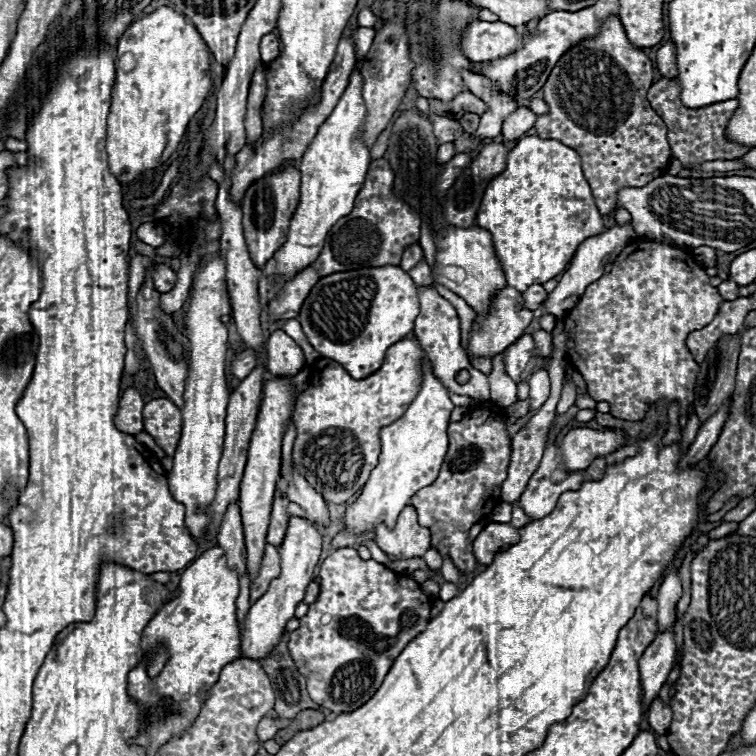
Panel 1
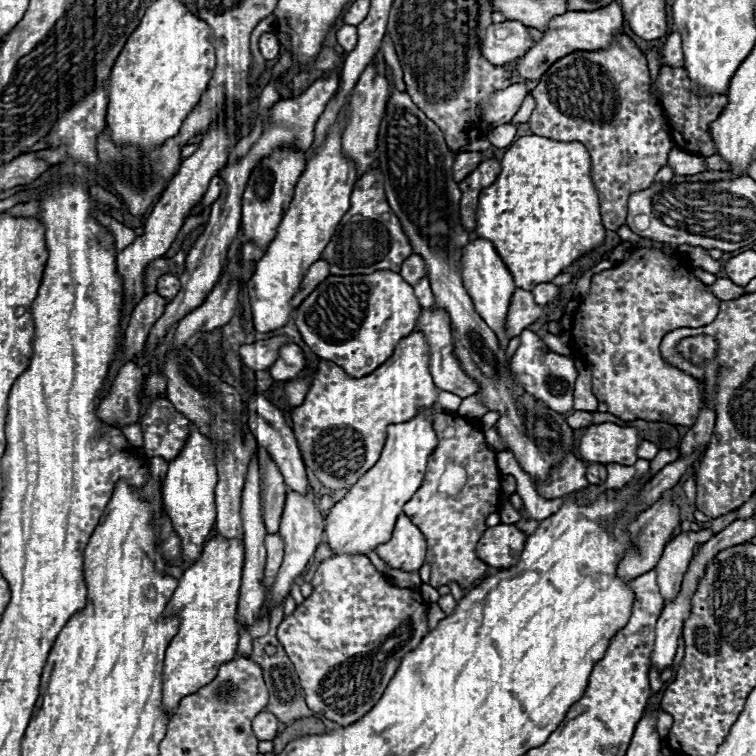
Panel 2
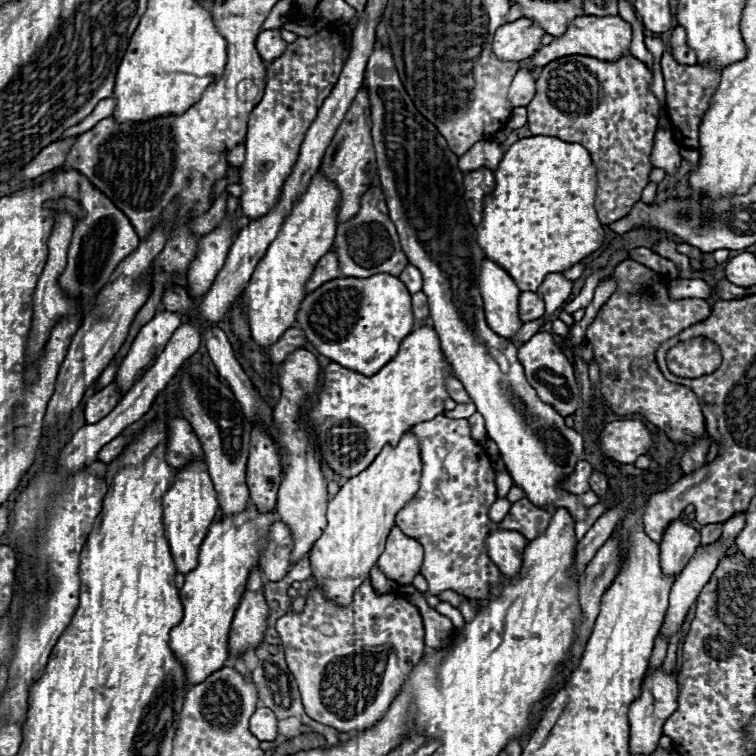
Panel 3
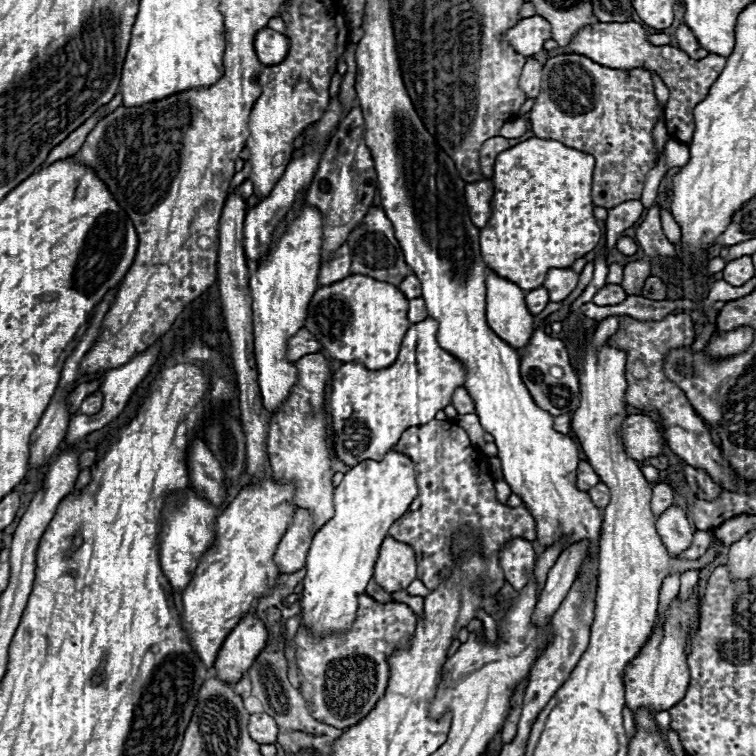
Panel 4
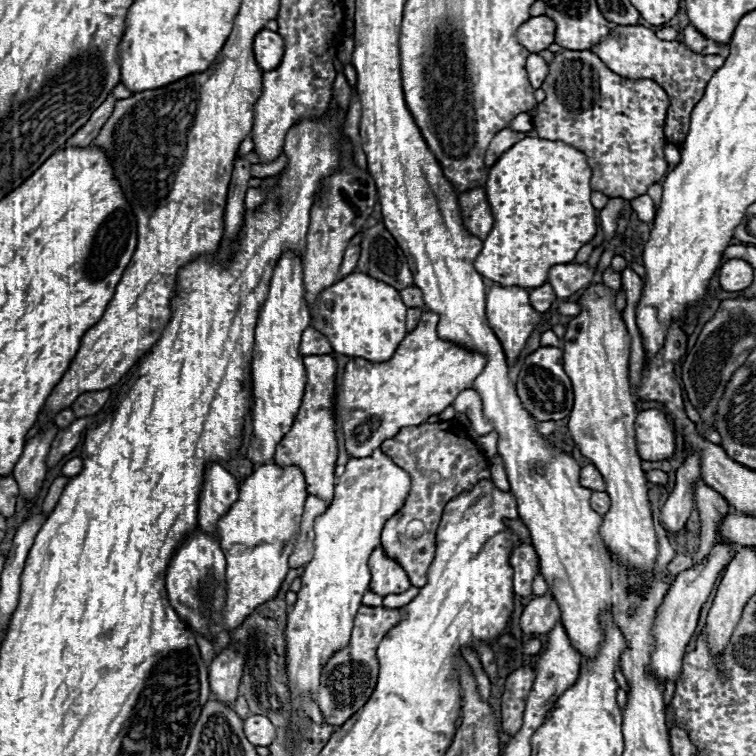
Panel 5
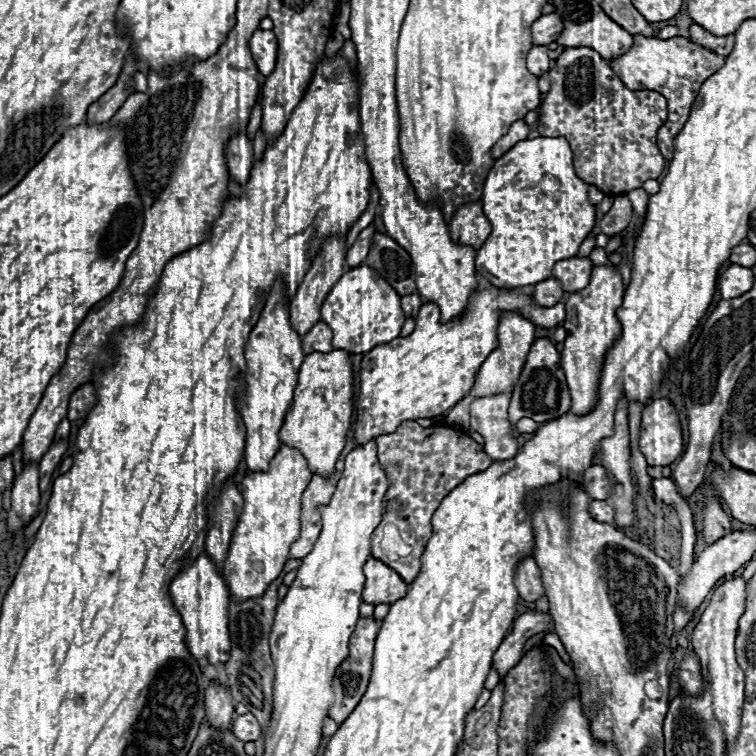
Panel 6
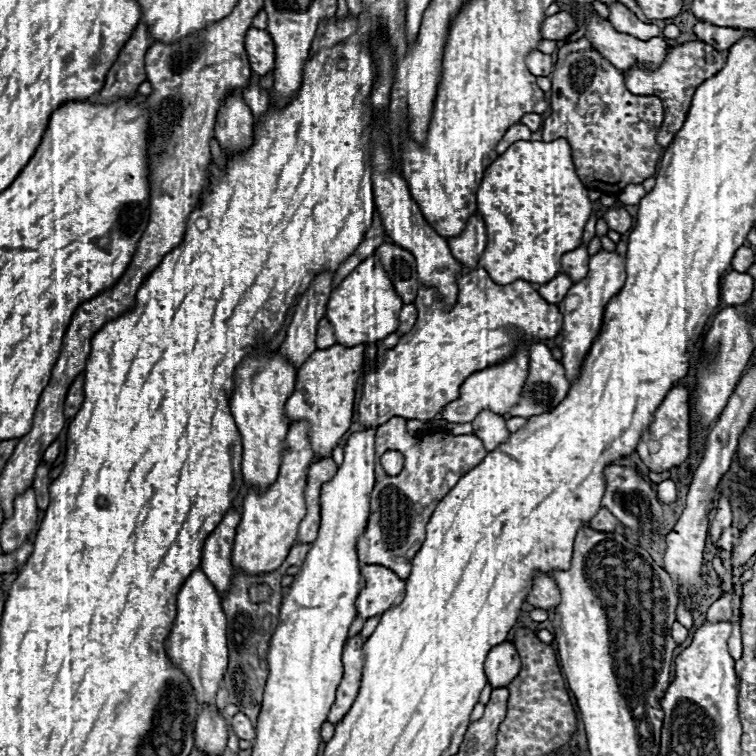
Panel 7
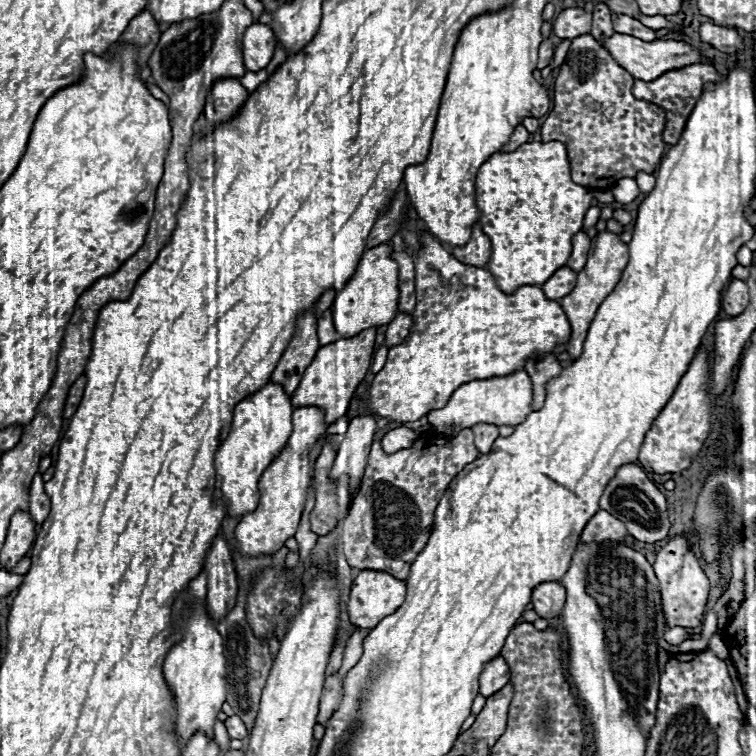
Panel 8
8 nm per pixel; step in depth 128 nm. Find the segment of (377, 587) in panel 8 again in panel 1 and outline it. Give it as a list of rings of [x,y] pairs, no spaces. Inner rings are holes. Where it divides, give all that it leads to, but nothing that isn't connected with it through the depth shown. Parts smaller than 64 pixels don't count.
[[[406,506],[400,512],[398,522],[392,530],[384,528],[384,524],[380,524],[380,528],[376,530],[374,542],[378,544],[380,550],[384,550],[388,556],[392,556],[396,560],[416,558],[416,556],[424,556],[428,552],[430,532],[428,532],[428,528],[418,524],[414,508]]]

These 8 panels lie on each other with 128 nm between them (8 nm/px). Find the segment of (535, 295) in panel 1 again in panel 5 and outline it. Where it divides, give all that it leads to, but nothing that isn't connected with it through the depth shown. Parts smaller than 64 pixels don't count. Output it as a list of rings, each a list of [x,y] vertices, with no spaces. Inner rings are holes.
[[[556,264],[550,270],[548,282],[554,286],[558,298],[568,298],[586,288],[594,278],[594,268],[588,264]]]

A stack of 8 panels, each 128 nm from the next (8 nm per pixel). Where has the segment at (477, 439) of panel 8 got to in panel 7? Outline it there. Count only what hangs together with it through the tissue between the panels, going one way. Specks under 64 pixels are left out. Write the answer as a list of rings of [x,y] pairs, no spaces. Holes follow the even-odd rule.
[[[480,412],[480,416],[472,422],[474,434],[484,442],[484,448],[492,452],[496,444],[502,444],[508,440],[510,432],[506,430],[506,418],[496,416],[494,412]]]

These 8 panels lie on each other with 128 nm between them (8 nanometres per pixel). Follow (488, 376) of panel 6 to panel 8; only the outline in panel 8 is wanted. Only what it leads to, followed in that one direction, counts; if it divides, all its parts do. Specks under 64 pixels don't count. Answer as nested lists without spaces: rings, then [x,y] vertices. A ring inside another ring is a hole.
[[[518,370],[510,376],[488,378],[488,380],[472,380],[462,384],[450,396],[448,404],[440,410],[432,410],[426,414],[428,424],[440,436],[456,436],[464,428],[472,428],[476,424],[494,424],[494,426],[518,426],[532,412],[532,384],[524,370]],[[452,428],[452,434],[448,430]]]

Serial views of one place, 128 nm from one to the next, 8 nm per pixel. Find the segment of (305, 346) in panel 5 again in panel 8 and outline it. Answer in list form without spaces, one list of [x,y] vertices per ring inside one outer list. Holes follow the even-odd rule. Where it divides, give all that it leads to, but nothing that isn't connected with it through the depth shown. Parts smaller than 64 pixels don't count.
[[[328,308],[322,318],[318,320],[318,338],[320,338],[320,344],[330,344],[330,342],[336,342],[342,338],[342,334],[336,332],[334,328],[334,322],[332,322],[332,308]]]

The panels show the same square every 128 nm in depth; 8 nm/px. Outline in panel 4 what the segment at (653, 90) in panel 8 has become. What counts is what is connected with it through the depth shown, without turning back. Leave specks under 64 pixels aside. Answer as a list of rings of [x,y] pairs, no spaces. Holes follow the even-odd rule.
[[[598,22],[594,26],[578,30],[576,38],[566,48],[556,48],[548,54],[556,56],[556,54],[568,54],[568,52],[584,54],[584,56],[592,58],[594,62],[608,66],[608,68],[616,68],[616,70],[644,68],[644,70],[656,72],[670,90],[670,100],[666,102],[666,114],[664,114],[664,124],[666,124],[668,136],[682,144],[688,144],[692,140],[692,132],[694,132],[692,108],[706,98],[710,86],[716,80],[714,76],[718,76],[726,64],[724,56],[712,54],[702,60],[692,60],[686,52],[682,52],[676,46],[670,46],[670,44],[654,46],[648,42],[648,32],[638,22]]]

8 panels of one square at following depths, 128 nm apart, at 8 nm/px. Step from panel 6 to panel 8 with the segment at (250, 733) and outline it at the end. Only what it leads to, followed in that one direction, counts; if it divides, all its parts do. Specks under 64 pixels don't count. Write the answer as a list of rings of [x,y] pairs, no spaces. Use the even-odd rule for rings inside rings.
[[[230,716],[224,724],[226,724],[226,730],[228,730],[230,738],[242,740],[246,736],[246,728],[244,728],[244,724],[242,724],[242,720],[238,716]]]

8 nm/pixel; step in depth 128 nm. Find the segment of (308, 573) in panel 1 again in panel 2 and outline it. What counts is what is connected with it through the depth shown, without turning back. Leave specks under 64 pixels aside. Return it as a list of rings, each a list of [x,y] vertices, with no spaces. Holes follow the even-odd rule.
[[[310,488],[308,494],[300,494],[300,492],[294,492],[294,490],[286,492],[286,504],[284,504],[282,522],[280,522],[280,536],[284,538],[284,544],[286,544],[286,556],[284,556],[284,562],[282,562],[280,572],[276,576],[276,582],[272,586],[270,604],[264,606],[264,612],[268,612],[272,608],[272,604],[278,604],[278,602],[286,600],[286,596],[290,594],[290,586],[298,580],[300,572],[304,570],[304,566],[312,558],[316,546],[322,542],[324,516],[320,514],[318,504],[320,504],[320,496],[318,496],[318,492],[314,488]]]

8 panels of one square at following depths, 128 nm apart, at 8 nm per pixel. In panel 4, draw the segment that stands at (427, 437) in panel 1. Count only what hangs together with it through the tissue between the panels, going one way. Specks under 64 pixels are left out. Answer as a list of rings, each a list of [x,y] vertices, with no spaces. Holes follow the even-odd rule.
[[[388,452],[382,460],[362,460],[344,474],[344,480],[334,490],[336,514],[314,534],[306,556],[300,626],[312,636],[324,638],[352,628],[358,596],[364,594],[374,574],[380,544],[386,538],[388,528],[408,510],[414,498],[414,464],[400,452]]]

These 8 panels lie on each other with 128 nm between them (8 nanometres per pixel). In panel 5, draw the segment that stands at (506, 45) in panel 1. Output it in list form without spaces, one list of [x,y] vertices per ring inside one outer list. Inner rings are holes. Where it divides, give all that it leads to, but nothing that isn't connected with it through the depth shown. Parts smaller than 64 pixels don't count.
[[[534,16],[518,28],[516,38],[528,52],[540,52],[554,42],[554,32],[556,32],[556,24],[552,18]]]

